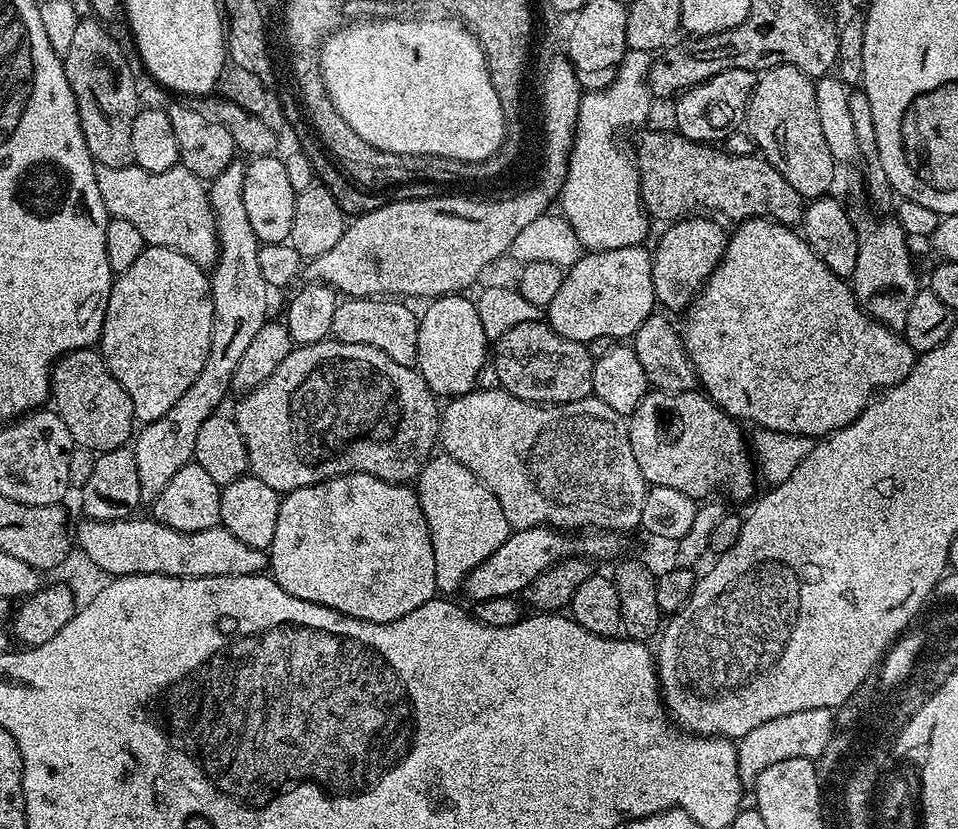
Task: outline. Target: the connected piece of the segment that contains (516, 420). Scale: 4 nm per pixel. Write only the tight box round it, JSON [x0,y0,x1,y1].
[438,387,649,534]

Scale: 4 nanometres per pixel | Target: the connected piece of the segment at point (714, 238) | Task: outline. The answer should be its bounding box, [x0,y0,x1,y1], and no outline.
[652,214,729,313]

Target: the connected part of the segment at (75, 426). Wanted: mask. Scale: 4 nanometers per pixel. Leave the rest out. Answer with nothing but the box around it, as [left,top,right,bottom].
[50,347,137,454]

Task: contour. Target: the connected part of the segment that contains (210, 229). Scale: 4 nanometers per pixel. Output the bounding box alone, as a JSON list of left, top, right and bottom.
[97,166,220,270]

